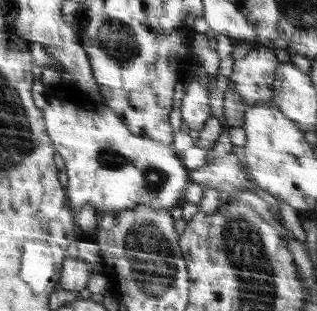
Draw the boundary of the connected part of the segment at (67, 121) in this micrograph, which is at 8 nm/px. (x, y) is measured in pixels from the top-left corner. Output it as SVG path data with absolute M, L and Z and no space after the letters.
M71 90L64 96L52 97L50 103L43 108L43 112L53 144L64 159L70 205L73 205L75 211L85 204L93 205L100 214L111 210L132 209L137 205L148 205L152 209L168 209L174 208L178 199L183 197L190 181L180 156L173 153L169 145L132 133L118 114L102 100L92 100L89 95Z

